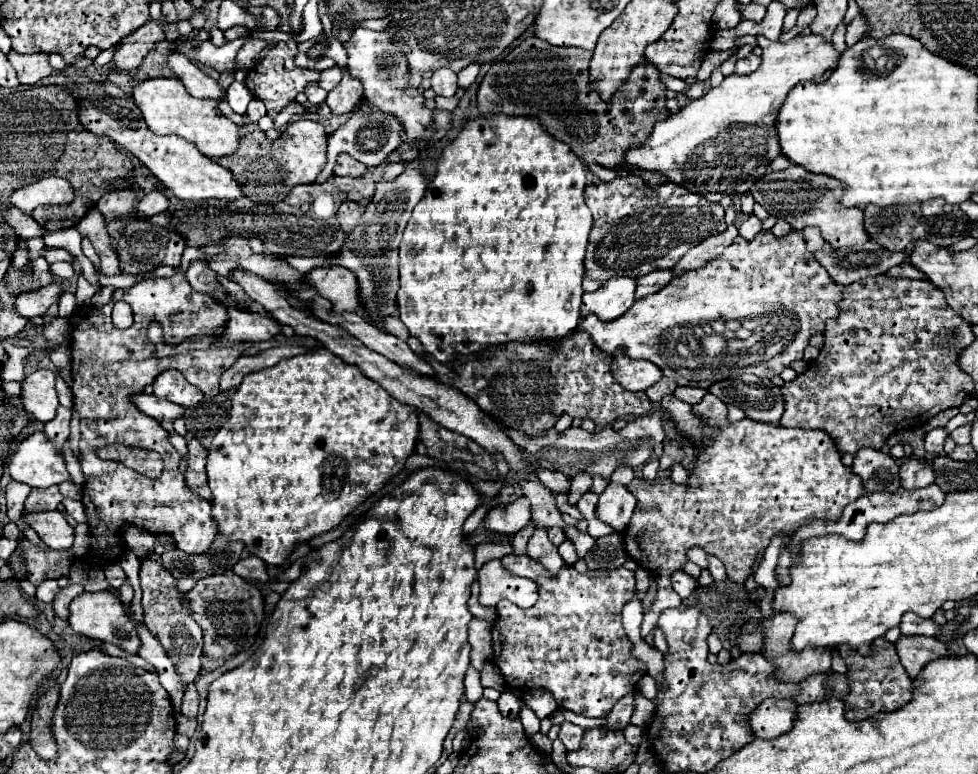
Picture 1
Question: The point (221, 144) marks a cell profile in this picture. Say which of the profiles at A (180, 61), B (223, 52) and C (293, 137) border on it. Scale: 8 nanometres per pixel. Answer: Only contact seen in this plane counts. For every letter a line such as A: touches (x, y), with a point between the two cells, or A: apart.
A: touches (190, 93)
B: apart
C: touches (234, 151)

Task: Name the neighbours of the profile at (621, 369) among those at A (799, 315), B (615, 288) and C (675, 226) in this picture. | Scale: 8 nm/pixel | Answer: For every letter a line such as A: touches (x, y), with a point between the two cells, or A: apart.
A: touches (640, 359)
B: apart
C: apart

